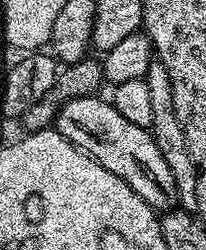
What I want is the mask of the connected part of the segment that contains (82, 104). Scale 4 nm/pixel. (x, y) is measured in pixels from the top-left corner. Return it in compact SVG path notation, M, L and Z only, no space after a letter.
M106 97L69 100L57 112L53 129L65 136L69 144L97 160L101 168L109 168L113 176L125 180L125 184L129 184L129 188L133 188L133 192L137 192L137 196L141 196L141 200L145 200L145 204L155 211L166 212L179 206L177 186L173 184L169 164L165 164L161 148L157 148L150 129L133 124L133 120L125 120L125 116L121 116L121 112L117 112L117 108Z

